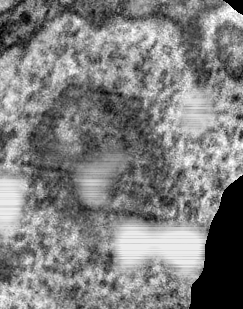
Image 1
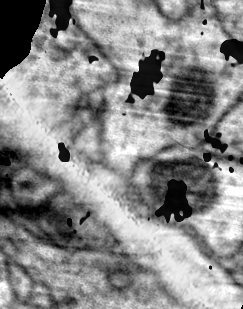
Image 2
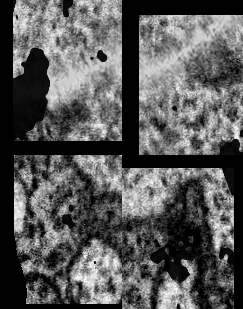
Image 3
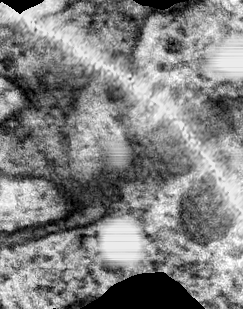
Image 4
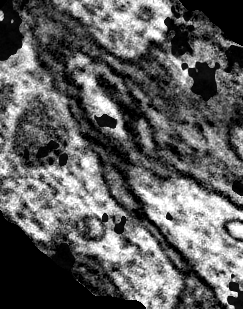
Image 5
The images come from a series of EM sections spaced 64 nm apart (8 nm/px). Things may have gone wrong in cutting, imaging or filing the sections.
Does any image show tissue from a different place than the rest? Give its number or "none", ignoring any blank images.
2

